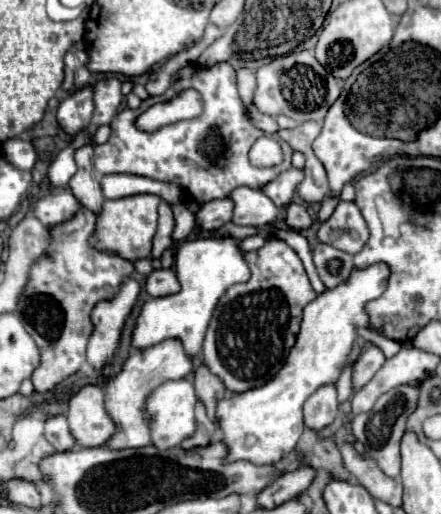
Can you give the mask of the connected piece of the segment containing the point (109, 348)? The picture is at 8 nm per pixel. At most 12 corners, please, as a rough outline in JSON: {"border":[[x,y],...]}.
{"border":[[126,279],[114,299],[94,307],[88,363],[114,361],[140,285]]}

